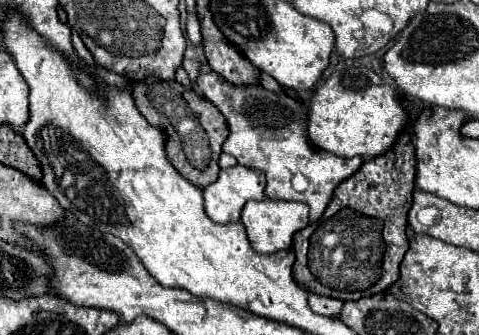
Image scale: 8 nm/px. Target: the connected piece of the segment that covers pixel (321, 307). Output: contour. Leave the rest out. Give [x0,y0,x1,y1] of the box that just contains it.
[309,297,343,315]

